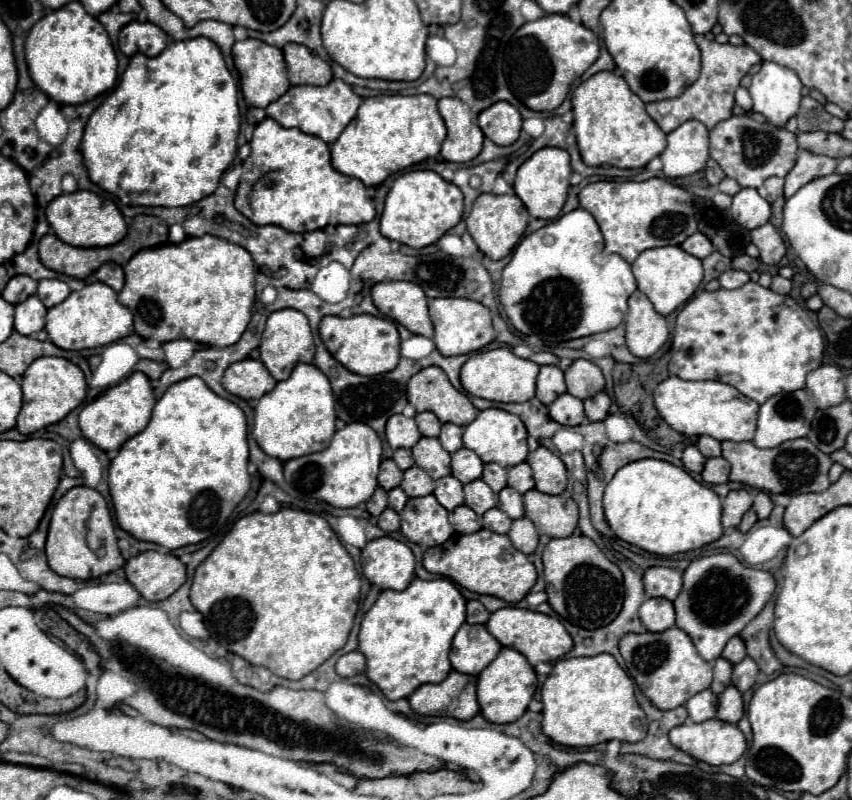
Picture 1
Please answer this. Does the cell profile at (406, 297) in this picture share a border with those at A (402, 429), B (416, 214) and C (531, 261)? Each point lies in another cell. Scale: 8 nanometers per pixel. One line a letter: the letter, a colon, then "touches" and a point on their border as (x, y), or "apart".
A: apart
B: apart
C: apart

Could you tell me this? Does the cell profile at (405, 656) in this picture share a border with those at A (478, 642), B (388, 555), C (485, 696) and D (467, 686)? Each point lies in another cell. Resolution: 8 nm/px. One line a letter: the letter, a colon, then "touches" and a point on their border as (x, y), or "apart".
A: touches (451, 645)
B: touches (397, 589)
C: apart
D: touches (429, 682)

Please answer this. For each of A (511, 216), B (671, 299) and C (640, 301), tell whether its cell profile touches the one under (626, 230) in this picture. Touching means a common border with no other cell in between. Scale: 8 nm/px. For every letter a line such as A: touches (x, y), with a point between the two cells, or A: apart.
A: apart
B: touches (654, 247)
C: apart

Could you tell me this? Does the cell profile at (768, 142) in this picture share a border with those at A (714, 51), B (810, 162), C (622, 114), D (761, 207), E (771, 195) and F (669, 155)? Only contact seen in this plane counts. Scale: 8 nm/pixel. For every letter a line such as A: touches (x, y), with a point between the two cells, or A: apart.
A: touches (720, 121)
B: touches (794, 163)
C: apart
D: touches (749, 187)
E: touches (770, 177)
F: touches (709, 142)

